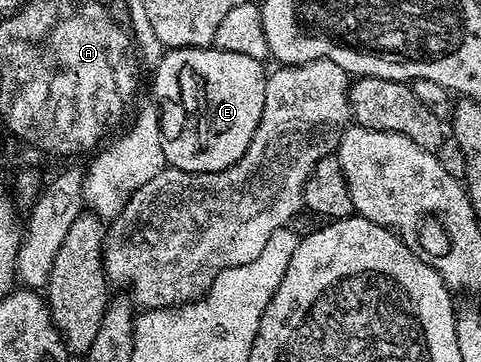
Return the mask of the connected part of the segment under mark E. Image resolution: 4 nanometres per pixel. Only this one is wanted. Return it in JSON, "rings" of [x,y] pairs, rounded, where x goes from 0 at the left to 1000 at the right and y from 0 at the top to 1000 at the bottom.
{"rings":[[[445,130],[347,135],[320,182],[322,268],[347,456],[387,478],[449,478],[509,428],[551,296],[549,171]]]}

